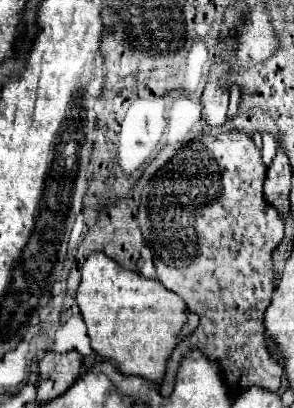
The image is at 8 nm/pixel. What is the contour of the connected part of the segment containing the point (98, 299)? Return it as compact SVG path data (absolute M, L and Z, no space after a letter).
M94 252L82 266L82 280L76 302L88 326L88 336L94 352L116 360L124 374L136 374L146 380L160 382L166 370L166 360L180 340L198 326L198 316L186 310L186 302L172 290L166 290L158 280L130 272L102 252Z

